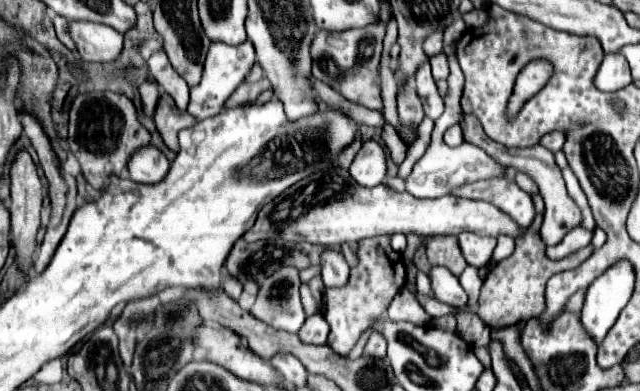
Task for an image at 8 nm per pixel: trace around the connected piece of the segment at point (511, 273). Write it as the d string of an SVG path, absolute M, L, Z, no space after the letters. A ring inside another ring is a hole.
M537 214L535 220L533 220L533 224L529 226L529 230L523 236L517 236L515 238L515 252L507 260L501 260L499 264L495 264L491 268L489 276L483 282L477 314L479 314L479 318L489 328L513 326L513 324L519 324L521 320L537 318L539 312L543 312L543 304L545 304L545 284L547 284L549 276L559 274L563 270L577 268L593 252L591 246L585 246L585 248L581 248L581 252L575 252L575 254L571 254L571 256L567 256L563 260L551 260L551 258L547 258L545 244L539 238L541 218L543 216Z

